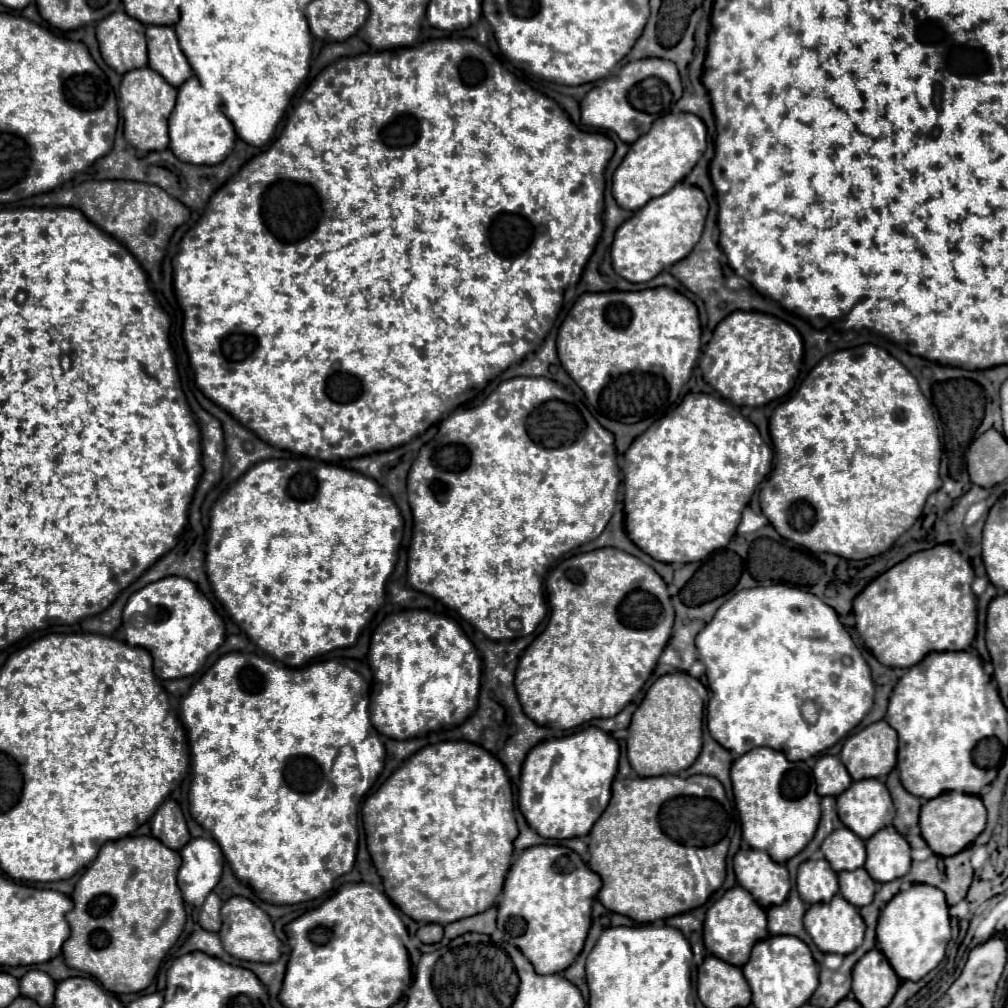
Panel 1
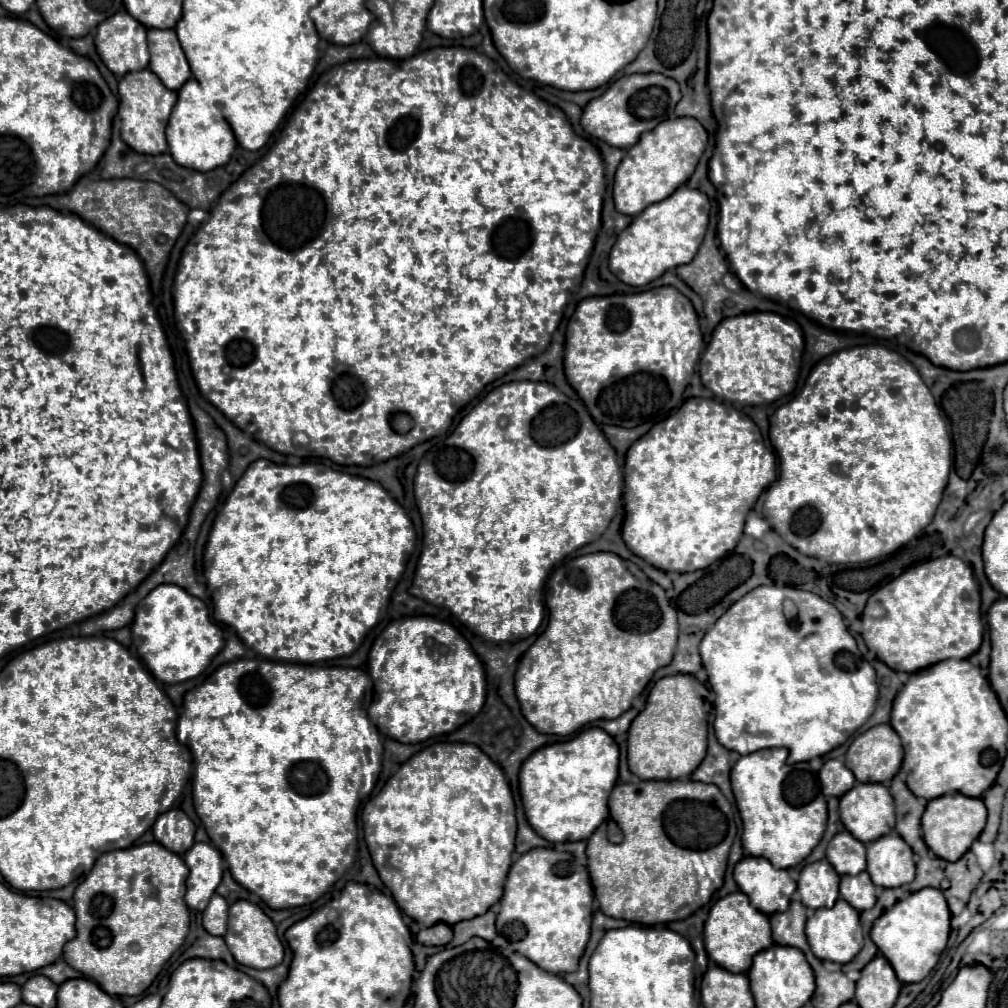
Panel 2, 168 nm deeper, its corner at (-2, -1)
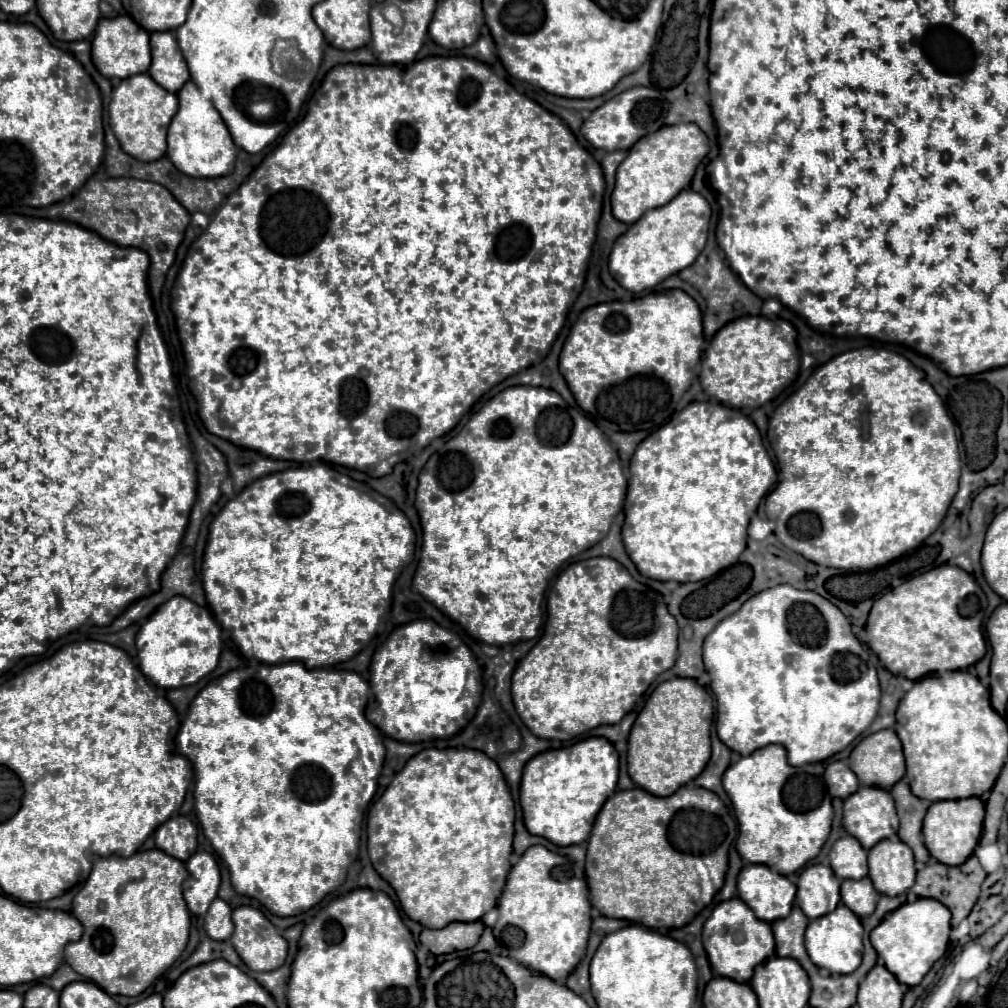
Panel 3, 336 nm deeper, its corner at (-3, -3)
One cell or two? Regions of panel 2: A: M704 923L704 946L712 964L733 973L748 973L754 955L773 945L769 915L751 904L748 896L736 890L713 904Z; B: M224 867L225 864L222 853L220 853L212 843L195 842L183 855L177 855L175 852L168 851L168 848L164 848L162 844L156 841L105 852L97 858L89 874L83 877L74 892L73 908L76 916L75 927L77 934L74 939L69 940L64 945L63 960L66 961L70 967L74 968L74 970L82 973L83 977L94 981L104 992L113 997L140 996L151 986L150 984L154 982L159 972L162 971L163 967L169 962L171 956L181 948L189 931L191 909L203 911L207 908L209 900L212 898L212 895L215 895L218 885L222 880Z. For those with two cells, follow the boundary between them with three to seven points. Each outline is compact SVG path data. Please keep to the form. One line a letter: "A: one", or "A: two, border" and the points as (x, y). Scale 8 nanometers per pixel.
A: one
B: two, border (183, 855), (182, 858), (188, 871), (184, 880), (183, 900), (190, 909)

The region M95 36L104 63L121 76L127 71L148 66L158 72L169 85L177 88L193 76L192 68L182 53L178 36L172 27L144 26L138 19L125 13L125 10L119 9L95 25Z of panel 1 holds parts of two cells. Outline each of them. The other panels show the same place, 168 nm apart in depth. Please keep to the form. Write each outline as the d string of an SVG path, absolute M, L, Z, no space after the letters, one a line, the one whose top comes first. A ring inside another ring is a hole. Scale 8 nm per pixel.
M123 9L116 10L99 21L95 25L95 36L104 63L121 76L127 71L147 67L148 52L145 29L146 26L138 19L130 17Z
M147 25L147 66L158 72L172 87L180 87L193 76L188 59L182 53L178 36L172 27Z

